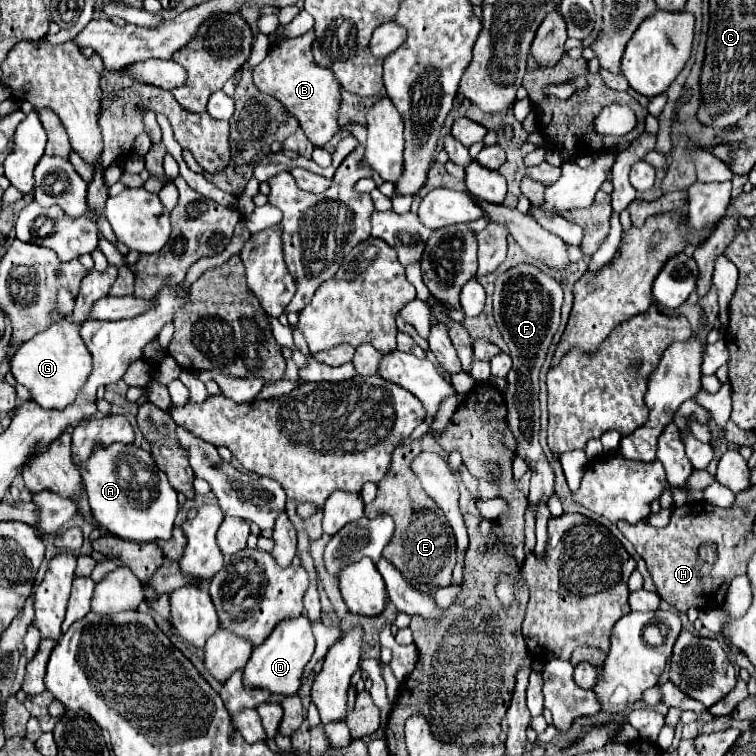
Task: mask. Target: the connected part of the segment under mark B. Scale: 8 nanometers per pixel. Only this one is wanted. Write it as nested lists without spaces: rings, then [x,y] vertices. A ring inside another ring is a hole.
[[[313,30],[307,34],[285,40],[271,48],[267,58],[255,66],[253,70],[253,82],[259,90],[265,94],[273,94],[291,114],[297,116],[305,136],[313,142],[313,146],[325,146],[339,130],[337,126],[337,110],[339,110],[339,82],[333,78],[333,72],[327,68],[321,68],[313,62],[311,56],[311,42],[313,42]]]

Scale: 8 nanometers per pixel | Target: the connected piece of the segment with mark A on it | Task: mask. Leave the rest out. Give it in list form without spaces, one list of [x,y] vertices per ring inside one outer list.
[[[111,444],[107,450],[95,450],[81,466],[91,514],[103,530],[123,540],[153,542],[169,540],[177,516],[177,492],[167,482],[165,472],[157,468],[151,454],[135,444]]]

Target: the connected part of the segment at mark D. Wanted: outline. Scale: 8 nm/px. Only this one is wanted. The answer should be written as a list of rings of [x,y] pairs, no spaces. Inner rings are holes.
[[[307,616],[283,620],[275,626],[271,636],[253,650],[247,666],[245,666],[245,686],[249,688],[267,688],[273,694],[297,694],[301,686],[301,674],[305,664],[311,660],[315,652],[315,636],[311,632],[311,620]]]

